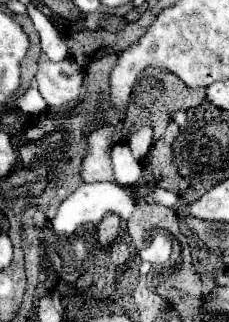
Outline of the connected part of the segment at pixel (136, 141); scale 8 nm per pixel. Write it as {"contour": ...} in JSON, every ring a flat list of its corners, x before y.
{"contour":[[142,125,136,133,130,135,132,141,128,139,128,145,134,153,136,159,144,159,146,153,150,151,150,145,152,145,152,127,150,125]]}

